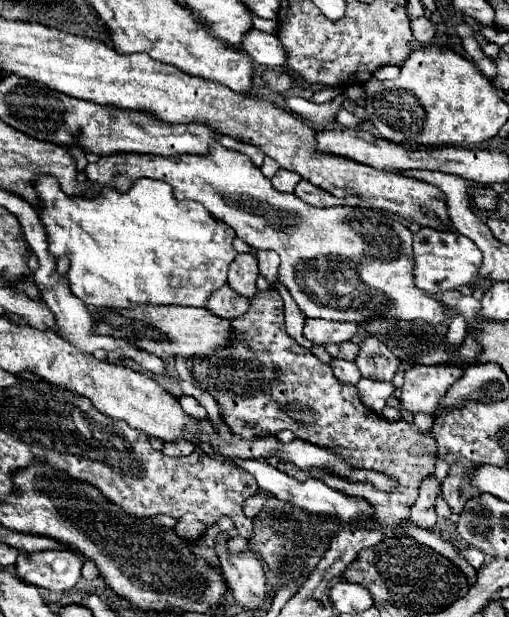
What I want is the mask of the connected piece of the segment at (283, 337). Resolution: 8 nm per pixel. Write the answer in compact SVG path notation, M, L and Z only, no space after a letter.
M273 288L257 292L253 296L249 312L231 320L233 330L239 334L239 340L231 346L231 350L221 350L195 360L193 376L217 400L229 428L245 440L267 432L277 434L281 430L293 430L293 434L301 440L333 448L353 468L379 470L397 478L397 490L385 494L375 490L371 484L353 484L317 468L303 472L285 462L285 472L297 480L319 478L335 490L365 498L375 506L377 522L381 522L383 526L401 526L407 536L453 560L465 572L469 584L475 584L475 568L459 554L459 550L449 540L433 534L431 530L409 526L409 508L419 496L419 484L435 470L433 456L437 454L437 448L433 436L413 430L407 420L381 420L379 414L363 406L355 384L345 384L337 380L331 366L323 364L315 354L299 346L285 332L283 324L281 296Z

